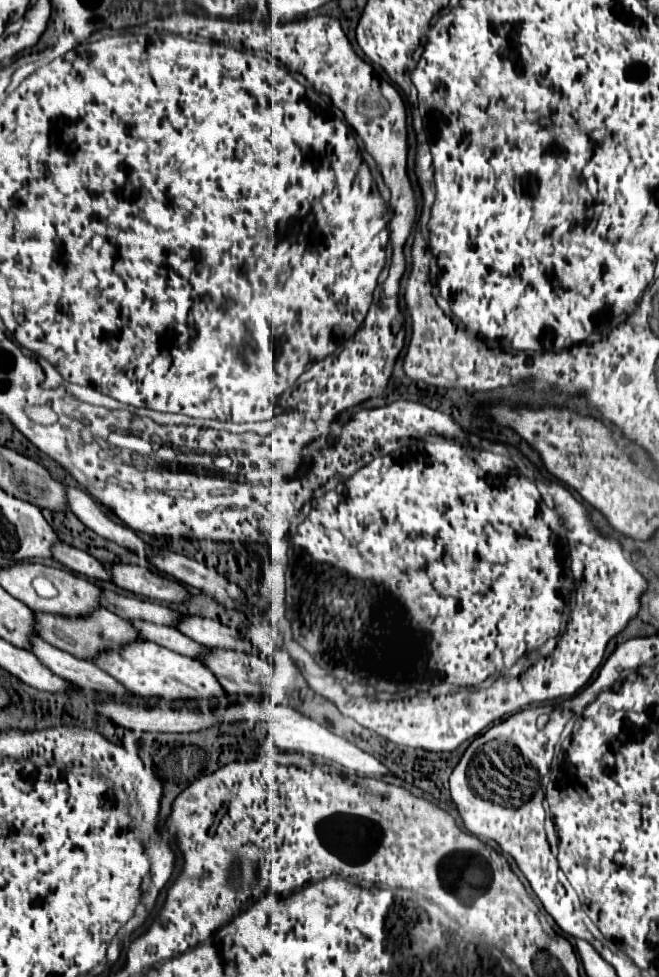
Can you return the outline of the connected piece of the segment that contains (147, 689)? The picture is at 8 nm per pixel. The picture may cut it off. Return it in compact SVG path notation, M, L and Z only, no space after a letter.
M147 640L105 652L97 656L93 664L97 664L101 670L107 670L107 674L123 682L123 686L127 686L133 694L145 698L161 698L171 702L171 700L205 700L225 696L223 686L207 666Z

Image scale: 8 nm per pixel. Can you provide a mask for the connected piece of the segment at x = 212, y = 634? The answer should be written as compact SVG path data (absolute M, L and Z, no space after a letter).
M183 616L183 620L177 626L179 632L187 634L199 644L205 644L207 648L221 648L221 650L235 650L235 652L245 652L245 654L255 654L255 646L241 636L239 630L223 626L217 620L209 618L199 618L199 616Z

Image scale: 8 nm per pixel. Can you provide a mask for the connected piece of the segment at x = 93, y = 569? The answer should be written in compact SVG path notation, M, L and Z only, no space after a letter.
M61 542L53 548L53 558L77 574L83 574L83 576L95 578L95 580L111 582L111 572L99 560L91 558L91 554L87 554L83 550L75 550L75 548Z

